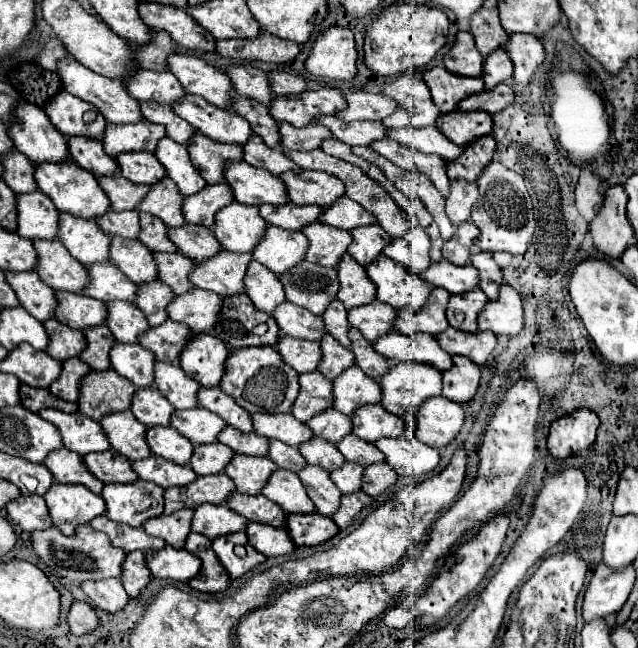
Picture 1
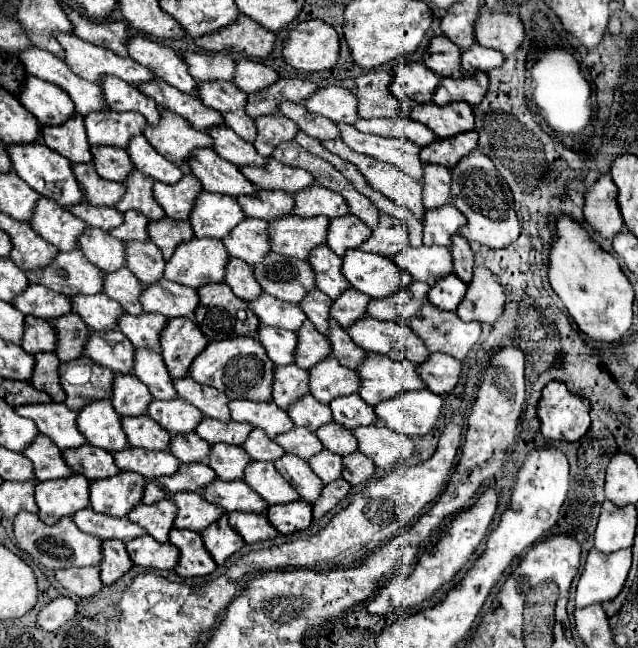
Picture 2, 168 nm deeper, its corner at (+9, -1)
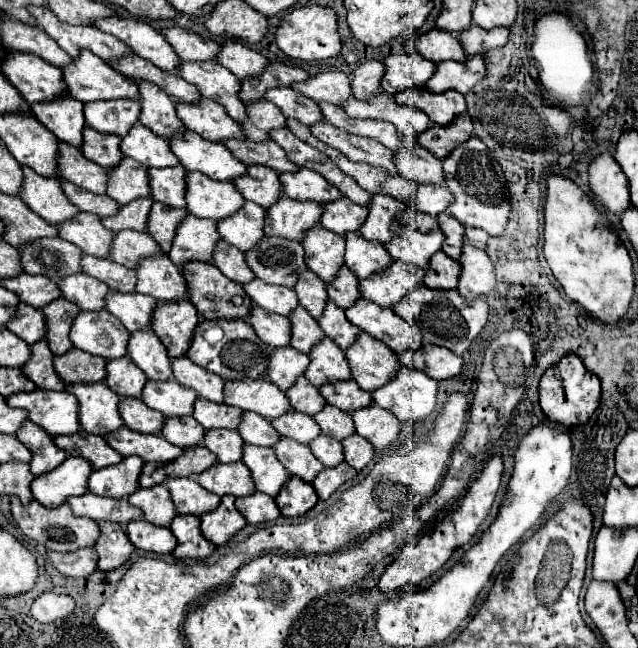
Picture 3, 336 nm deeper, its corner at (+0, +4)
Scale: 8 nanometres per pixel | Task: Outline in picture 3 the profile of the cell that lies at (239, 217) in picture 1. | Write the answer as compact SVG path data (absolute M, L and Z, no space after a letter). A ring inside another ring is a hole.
M188 171L186 181L186 209L198 219L222 221L238 213L246 203L230 181L222 183L198 171Z

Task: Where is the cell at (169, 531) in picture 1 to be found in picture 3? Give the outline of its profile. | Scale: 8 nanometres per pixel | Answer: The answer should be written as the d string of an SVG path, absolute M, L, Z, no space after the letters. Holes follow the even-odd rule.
M162 485L154 489L138 489L138 493L130 495L128 499L134 507L144 511L144 519L158 525L158 527L168 527L174 519L176 507L172 503L170 491Z

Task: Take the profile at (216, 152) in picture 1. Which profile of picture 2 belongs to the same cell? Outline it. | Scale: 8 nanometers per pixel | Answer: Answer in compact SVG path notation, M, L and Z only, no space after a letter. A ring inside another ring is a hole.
M161 108L161 124L147 124L143 136L161 156L171 160L173 164L179 162L183 174L191 172L187 158L193 148L213 146L213 140L207 132L191 128L185 118L173 116L173 112L165 112L165 108Z

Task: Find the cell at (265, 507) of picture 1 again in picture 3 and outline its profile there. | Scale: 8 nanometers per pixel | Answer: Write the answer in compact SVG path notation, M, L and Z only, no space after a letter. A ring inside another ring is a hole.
M242 461L232 465L218 463L210 471L204 471L202 475L198 475L198 483L206 491L216 493L218 497L224 497L224 495L246 497L256 491L254 481L250 479L250 471Z

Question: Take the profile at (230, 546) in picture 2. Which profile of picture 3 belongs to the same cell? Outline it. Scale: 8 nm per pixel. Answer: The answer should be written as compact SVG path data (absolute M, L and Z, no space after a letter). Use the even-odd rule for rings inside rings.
M222 497L218 509L214 509L214 513L210 511L202 515L200 521L204 537L216 547L226 545L246 525L246 519L242 519L238 509L234 507L234 497Z

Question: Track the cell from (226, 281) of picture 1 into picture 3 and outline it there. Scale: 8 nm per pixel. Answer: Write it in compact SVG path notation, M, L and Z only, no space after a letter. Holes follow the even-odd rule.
M188 215L176 229L176 237L168 257L178 269L182 269L190 261L212 263L212 253L220 239L222 237L212 219L202 221L194 215Z

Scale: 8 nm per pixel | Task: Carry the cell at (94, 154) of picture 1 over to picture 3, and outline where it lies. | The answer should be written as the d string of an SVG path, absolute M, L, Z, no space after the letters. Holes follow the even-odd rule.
M72 97L62 99L62 103L38 103L34 105L34 117L60 141L82 147L82 129L86 127L84 103Z

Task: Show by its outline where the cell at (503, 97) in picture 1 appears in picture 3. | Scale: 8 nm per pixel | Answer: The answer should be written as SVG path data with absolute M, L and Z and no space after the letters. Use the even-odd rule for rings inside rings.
M482 55L466 59L466 63L440 63L438 75L426 85L428 91L442 93L448 89L460 91L462 95L470 93L486 77L486 63Z

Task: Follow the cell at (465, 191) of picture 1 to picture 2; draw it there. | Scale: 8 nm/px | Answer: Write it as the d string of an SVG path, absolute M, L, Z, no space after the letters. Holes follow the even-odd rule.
M425 164L423 172L423 204L425 208L433 210L443 204L449 204L449 170L437 164Z

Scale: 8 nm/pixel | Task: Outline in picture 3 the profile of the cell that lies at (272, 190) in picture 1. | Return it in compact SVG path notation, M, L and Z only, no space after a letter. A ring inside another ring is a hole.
M184 131L184 135L174 135L174 139L170 139L170 149L188 171L200 171L216 181L234 181L246 175L246 165L222 143L210 143L198 133Z

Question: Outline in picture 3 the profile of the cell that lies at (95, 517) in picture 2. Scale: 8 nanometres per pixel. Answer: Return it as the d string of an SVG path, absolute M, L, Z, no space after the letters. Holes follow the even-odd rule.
M86 493L82 497L68 499L68 503L70 503L74 515L88 517L94 521L112 521L112 523L126 525L130 521L142 519L142 511L138 511L138 507L130 505L128 499L106 499L106 497Z

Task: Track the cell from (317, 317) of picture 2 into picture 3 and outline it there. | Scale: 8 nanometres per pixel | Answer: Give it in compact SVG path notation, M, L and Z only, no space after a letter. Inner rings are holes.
M306 271L306 275L302 275L302 279L298 279L294 291L298 293L298 301L300 305L314 317L320 319L328 301L328 285L318 279L318 275L314 275L312 271Z

